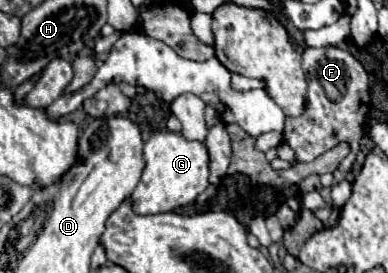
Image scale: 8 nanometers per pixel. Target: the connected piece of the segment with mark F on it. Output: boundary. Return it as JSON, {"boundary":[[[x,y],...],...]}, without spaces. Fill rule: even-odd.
{"boundary":[[[322,47],[322,49],[306,49],[302,53],[302,69],[308,79],[310,103],[308,111],[296,119],[286,119],[284,139],[296,151],[298,161],[314,161],[318,155],[346,141],[352,149],[348,157],[340,163],[340,171],[348,173],[356,155],[360,139],[364,137],[364,123],[370,109],[370,93],[368,93],[368,75],[362,63],[344,49],[338,47]]]}

